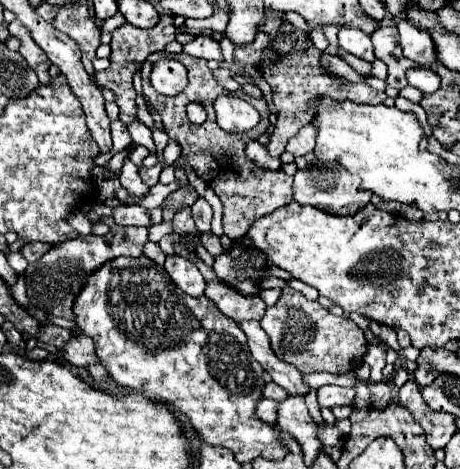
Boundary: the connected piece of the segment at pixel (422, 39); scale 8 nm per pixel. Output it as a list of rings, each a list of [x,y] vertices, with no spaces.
[[[406,20],[400,22],[396,28],[400,32],[400,46],[402,46],[404,56],[408,56],[410,60],[422,66],[428,66],[436,60],[434,42],[430,40],[430,34],[426,30],[420,30]]]

